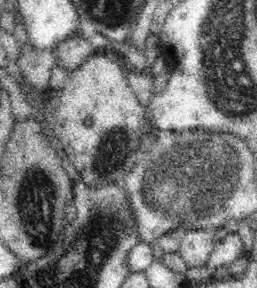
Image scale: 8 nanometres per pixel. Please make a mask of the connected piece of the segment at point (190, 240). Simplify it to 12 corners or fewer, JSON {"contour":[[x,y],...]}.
{"contour":[[186,230],[179,255],[199,267],[215,245],[214,231]]}

